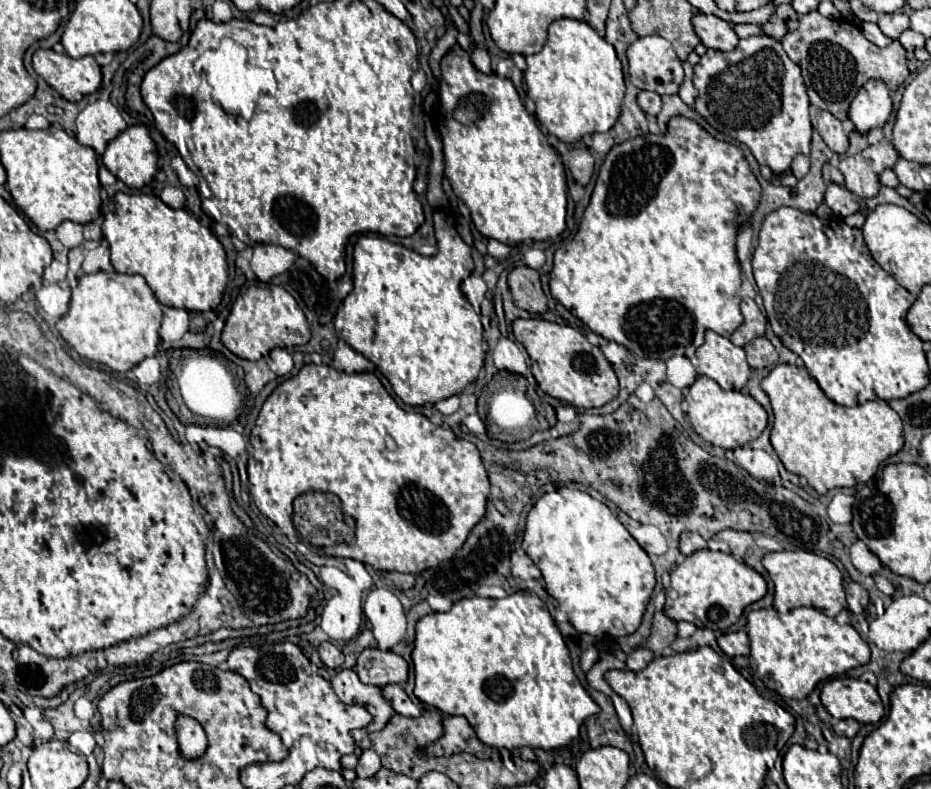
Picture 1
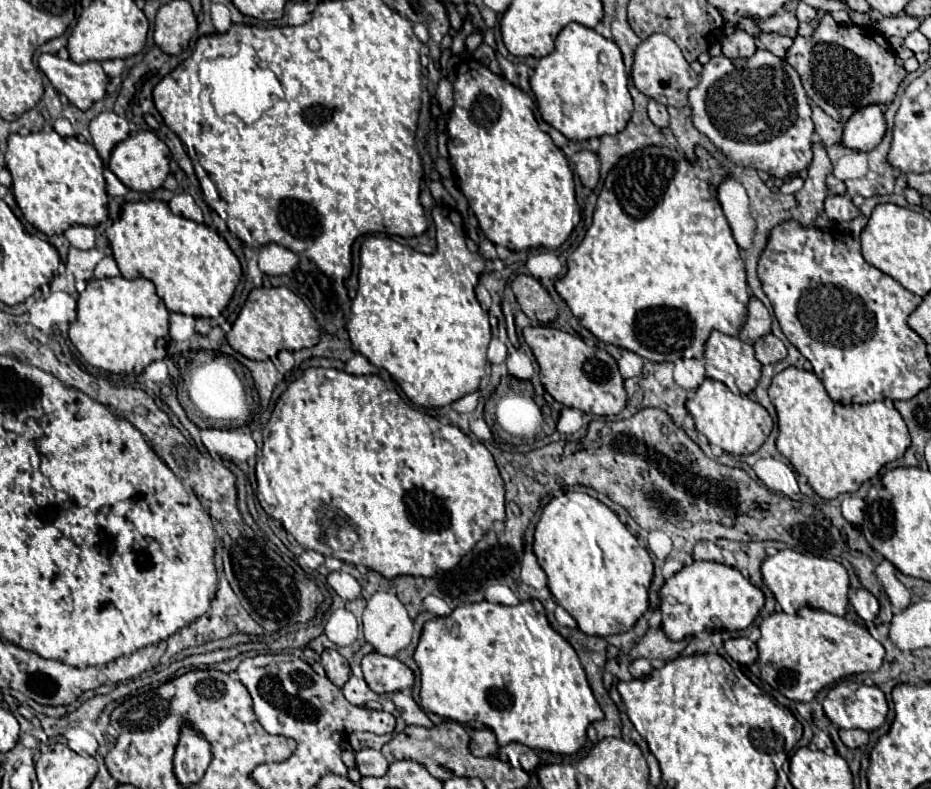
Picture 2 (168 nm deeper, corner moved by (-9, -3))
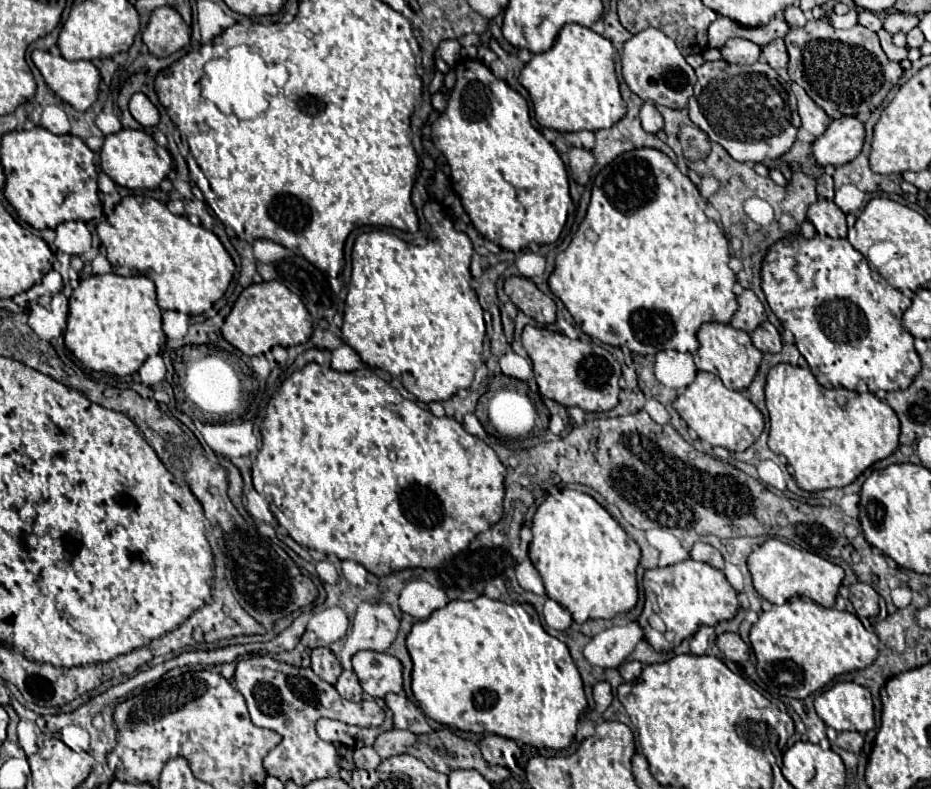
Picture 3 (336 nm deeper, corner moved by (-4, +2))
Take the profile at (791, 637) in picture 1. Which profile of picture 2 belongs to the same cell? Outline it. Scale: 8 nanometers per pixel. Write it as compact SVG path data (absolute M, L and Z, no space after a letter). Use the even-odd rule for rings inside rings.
M802 607L794 615L772 613L762 619L760 631L762 631L762 637L756 645L758 645L762 679L792 701L812 701L824 687L840 681L846 675L876 671L882 665L882 659L886 653L884 647L868 633L864 625L846 621L844 617L838 617L820 609L810 609L810 607Z

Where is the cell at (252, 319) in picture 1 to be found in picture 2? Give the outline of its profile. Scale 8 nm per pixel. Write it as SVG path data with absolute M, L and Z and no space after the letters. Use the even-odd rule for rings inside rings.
M258 287L252 289L244 309L234 321L230 333L226 335L230 347L254 361L274 359L278 351L300 351L304 347L314 347L320 339L320 327L314 315L308 311L306 303L286 287Z

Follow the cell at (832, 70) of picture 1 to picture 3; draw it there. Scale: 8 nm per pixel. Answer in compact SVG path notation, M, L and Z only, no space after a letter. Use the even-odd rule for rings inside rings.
M811 20L803 28L791 28L785 36L789 80L799 84L829 118L859 116L875 110L897 84L903 70L883 52L879 38L865 26L837 30L823 20Z

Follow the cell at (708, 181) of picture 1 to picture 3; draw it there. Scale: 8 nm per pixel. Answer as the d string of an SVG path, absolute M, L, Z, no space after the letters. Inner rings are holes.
M639 148L639 150L631 150L627 154L621 154L619 158L615 158L615 162L607 164L595 178L593 182L593 190L591 190L591 202L589 202L589 210L585 220L581 222L579 230L575 232L571 244L567 246L565 252L561 252L555 260L555 270L549 276L549 288L551 292L561 298L561 302L565 304L565 308L571 312L575 324L591 338L597 338L605 344L611 346L625 346L631 352L637 354L657 354L663 350L677 350L677 352L697 352L699 348L699 340L697 340L697 330L703 322L721 322L721 324L731 324L733 314L737 312L739 304L737 298L733 294L733 286L737 282L733 270L729 268L729 240L725 236L725 232L717 226L717 222L713 218L709 218L705 214L707 210L707 202L701 198L697 186L687 178L687 174L683 174L675 162L661 150L657 148Z

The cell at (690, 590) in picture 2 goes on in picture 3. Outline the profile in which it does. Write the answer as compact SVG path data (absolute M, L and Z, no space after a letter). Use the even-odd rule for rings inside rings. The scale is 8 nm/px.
M687 558L673 566L647 570L643 576L642 586L647 600L645 600L645 608L639 616L639 624L645 632L645 638L651 642L651 646L655 650L669 650L669 642L665 638L661 638L663 634L653 630L647 622L651 612L655 612L655 604L659 608L657 614L665 622L667 630L673 630L677 634L675 644L679 644L687 636L695 634L701 626L715 626L723 620L735 618L739 612L739 592L727 582L725 574L709 564L695 562L693 558Z

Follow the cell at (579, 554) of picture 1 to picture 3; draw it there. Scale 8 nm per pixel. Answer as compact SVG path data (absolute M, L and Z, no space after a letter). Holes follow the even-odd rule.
M563 488L563 490L559 490L557 494L549 494L549 496L541 502L541 506L537 508L537 512L535 512L535 516L533 516L531 532L533 532L533 540L531 540L531 544L529 544L529 558L531 558L533 566L539 570L541 578L543 578L545 592L547 592L547 596L549 596L551 600L555 600L555 602L559 602L561 606L565 606L565 608L571 612L571 616L573 616L573 620L575 620L577 624L583 624L583 622L587 622L587 620L597 620L597 618L609 620L609 618L615 618L617 614L629 612L629 610L637 604L637 578L635 578L635 570L637 570L637 566L639 566L641 550L639 550L637 542L635 542L633 538L629 538L629 536L625 534L625 530L611 518L611 514L609 514L599 502L595 502L589 494L583 494L583 492L579 492L579 490L569 490L569 488Z

